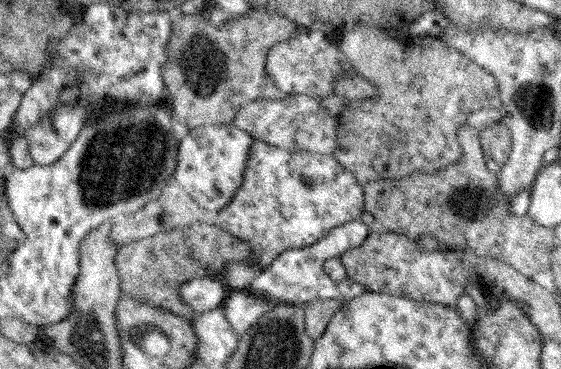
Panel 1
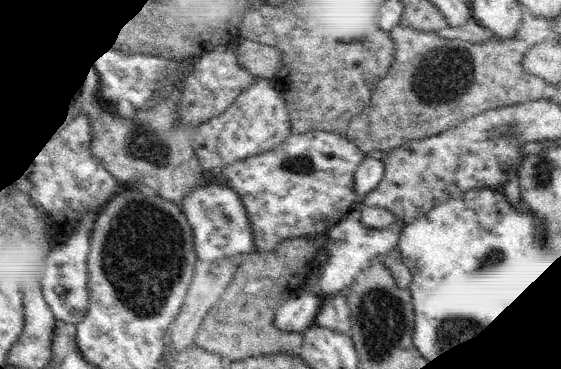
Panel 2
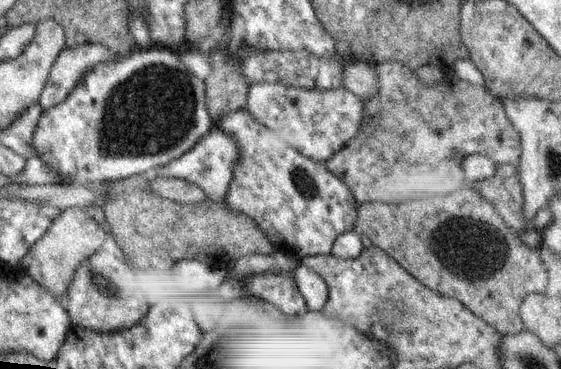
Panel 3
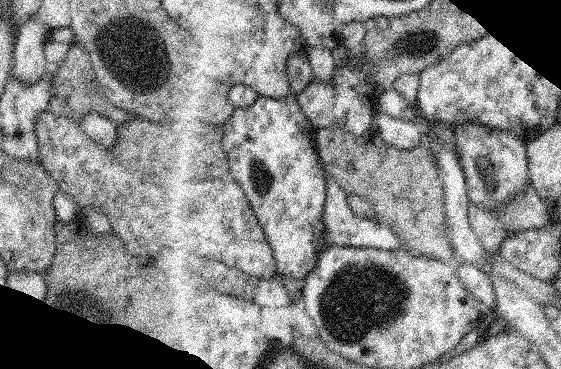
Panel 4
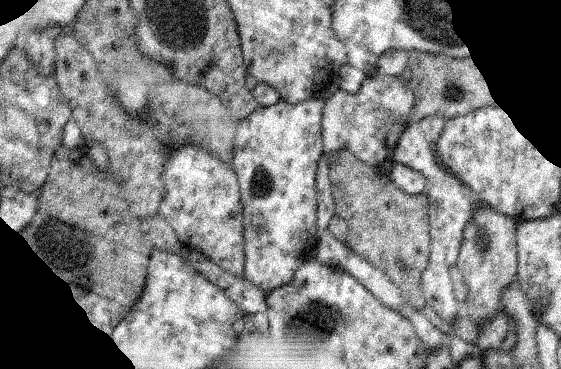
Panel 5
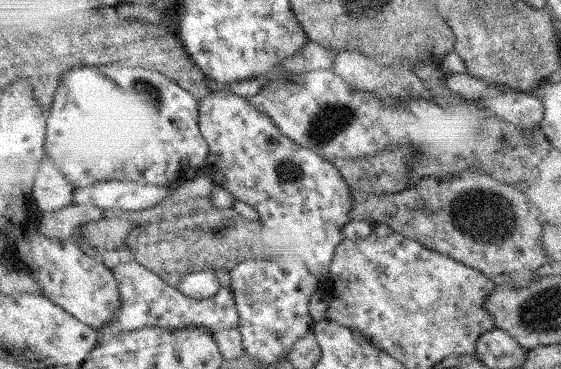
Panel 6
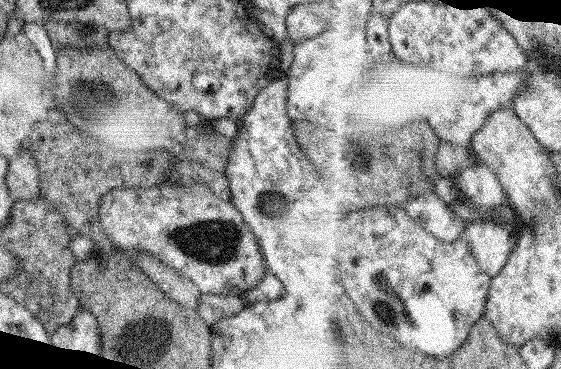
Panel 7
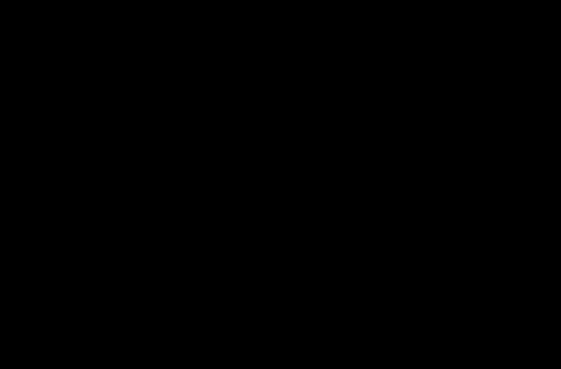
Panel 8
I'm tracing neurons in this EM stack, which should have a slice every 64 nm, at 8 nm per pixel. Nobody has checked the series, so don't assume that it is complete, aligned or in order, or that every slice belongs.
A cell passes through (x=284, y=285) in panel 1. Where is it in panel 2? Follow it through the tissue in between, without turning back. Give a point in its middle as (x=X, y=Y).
(x=353, y=248)

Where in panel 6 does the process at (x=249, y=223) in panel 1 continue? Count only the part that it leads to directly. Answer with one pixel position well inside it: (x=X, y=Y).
(x=244, y=28)

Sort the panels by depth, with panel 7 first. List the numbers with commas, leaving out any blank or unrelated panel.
7, 6, 5, 4, 3, 2, 1

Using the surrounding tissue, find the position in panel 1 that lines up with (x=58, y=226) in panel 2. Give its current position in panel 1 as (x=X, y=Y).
(x=81, y=76)

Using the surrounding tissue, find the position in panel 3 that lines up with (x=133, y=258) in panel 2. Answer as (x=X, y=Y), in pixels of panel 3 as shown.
(x=133, y=111)

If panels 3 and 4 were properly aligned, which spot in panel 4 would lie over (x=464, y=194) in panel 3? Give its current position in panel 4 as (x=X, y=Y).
(x=118, y=105)

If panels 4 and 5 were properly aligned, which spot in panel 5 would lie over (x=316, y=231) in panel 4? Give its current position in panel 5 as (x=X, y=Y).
(x=299, y=245)

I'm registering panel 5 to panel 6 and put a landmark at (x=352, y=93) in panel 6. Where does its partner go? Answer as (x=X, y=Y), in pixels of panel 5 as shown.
(x=164, y=189)

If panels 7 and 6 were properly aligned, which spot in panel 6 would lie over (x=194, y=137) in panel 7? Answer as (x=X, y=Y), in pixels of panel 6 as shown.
(x=379, y=211)

